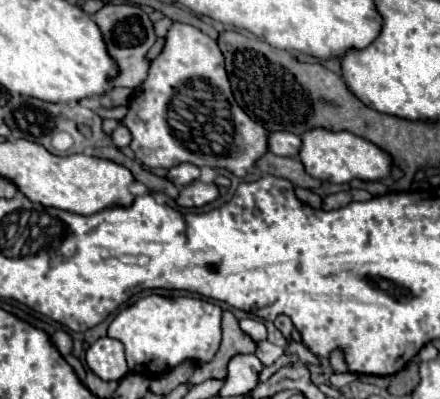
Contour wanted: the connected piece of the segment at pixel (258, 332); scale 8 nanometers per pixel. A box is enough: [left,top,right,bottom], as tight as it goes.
[239,318,267,342]

